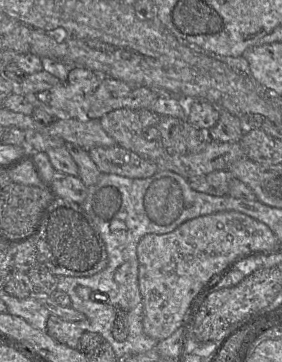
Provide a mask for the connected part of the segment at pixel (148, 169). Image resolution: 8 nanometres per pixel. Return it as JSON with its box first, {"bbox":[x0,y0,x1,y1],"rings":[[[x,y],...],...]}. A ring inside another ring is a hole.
{"bbox":[88,145,159,178],"rings":[[[119,145],[95,147],[88,153],[102,173],[117,174],[128,178],[148,178],[159,170],[156,163],[143,159]]]}

